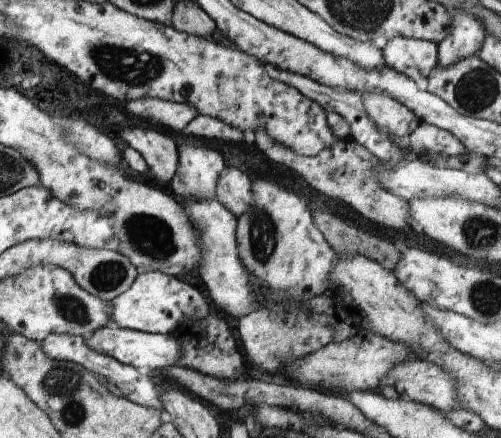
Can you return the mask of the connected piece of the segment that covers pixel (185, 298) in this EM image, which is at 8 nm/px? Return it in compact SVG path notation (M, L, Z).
M159 272L138 274L129 289L109 302L109 307L111 324L150 334L172 334L187 322L202 321L212 309L197 289L181 278Z

